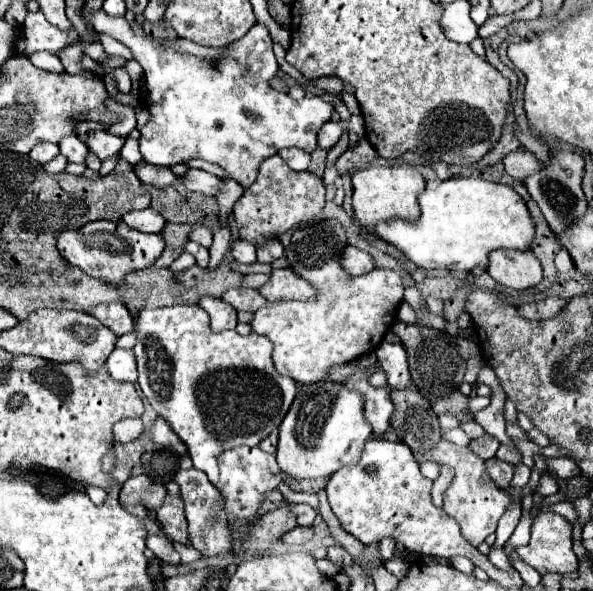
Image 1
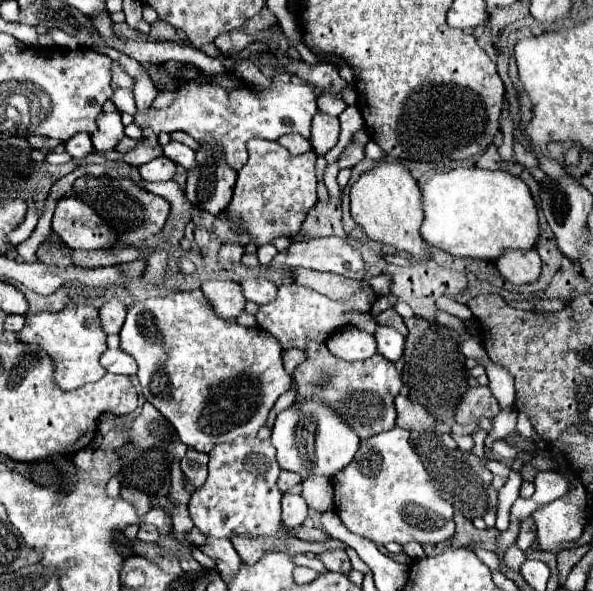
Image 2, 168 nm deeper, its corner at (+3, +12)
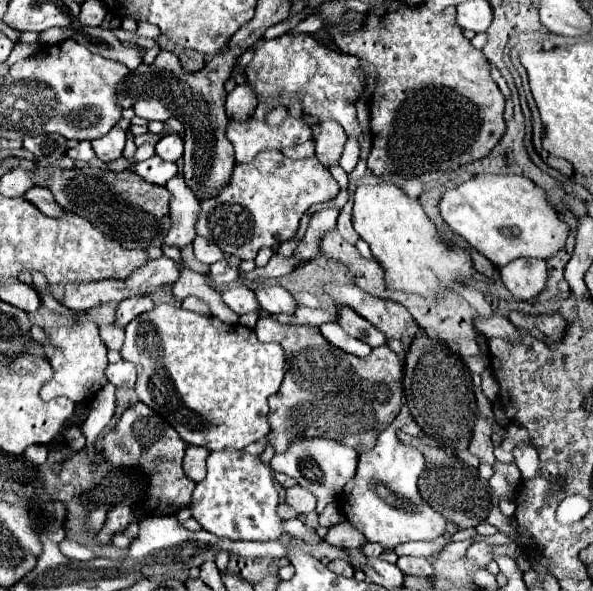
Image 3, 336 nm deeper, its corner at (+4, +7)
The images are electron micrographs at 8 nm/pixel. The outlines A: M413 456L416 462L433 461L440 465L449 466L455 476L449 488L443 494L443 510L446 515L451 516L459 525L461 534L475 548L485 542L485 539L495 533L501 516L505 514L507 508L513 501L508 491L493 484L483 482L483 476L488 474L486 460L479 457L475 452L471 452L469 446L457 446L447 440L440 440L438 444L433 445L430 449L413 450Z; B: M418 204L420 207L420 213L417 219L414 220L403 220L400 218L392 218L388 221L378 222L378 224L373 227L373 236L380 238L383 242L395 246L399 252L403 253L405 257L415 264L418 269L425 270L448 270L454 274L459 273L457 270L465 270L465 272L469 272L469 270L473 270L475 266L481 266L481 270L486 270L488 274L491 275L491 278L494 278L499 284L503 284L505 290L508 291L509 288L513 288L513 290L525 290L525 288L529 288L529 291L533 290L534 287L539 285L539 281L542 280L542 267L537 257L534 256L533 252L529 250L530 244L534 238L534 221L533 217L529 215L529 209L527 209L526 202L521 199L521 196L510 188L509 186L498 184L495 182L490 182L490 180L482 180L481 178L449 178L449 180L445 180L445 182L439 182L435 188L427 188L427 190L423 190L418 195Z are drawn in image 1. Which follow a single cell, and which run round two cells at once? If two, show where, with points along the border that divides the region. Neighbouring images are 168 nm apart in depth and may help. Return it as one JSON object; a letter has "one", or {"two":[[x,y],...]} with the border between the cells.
{"A":"one","B":{"two":[[527,249],[494,249],[487,257],[485,269]]}}

